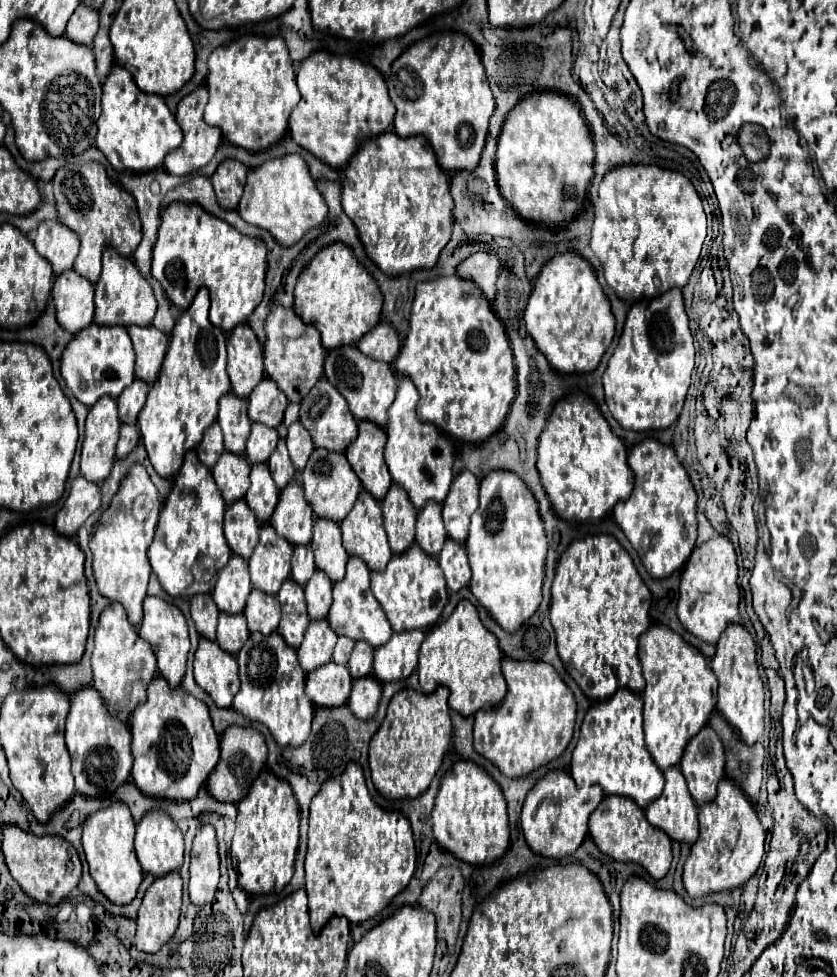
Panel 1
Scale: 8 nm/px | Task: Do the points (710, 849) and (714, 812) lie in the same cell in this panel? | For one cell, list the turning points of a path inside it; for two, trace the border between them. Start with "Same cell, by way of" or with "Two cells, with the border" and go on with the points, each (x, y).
Same cell, by way of (720, 820)

